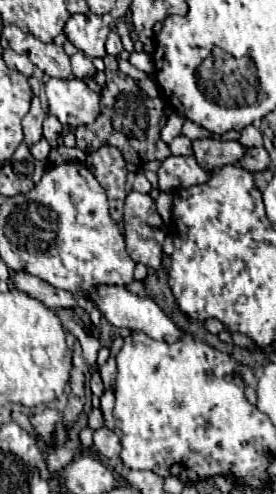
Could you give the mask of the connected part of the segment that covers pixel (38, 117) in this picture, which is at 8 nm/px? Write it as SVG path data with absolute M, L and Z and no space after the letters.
M32 98L32 106L30 112L24 116L22 120L22 128L24 128L24 142L28 146L36 144L42 138L42 120L44 120L44 112L40 108L40 100Z

